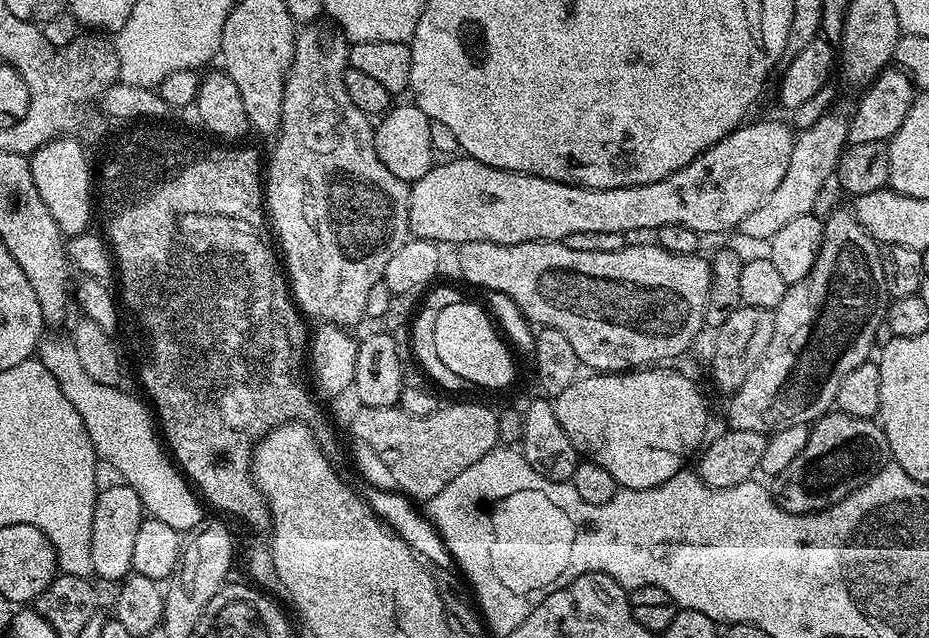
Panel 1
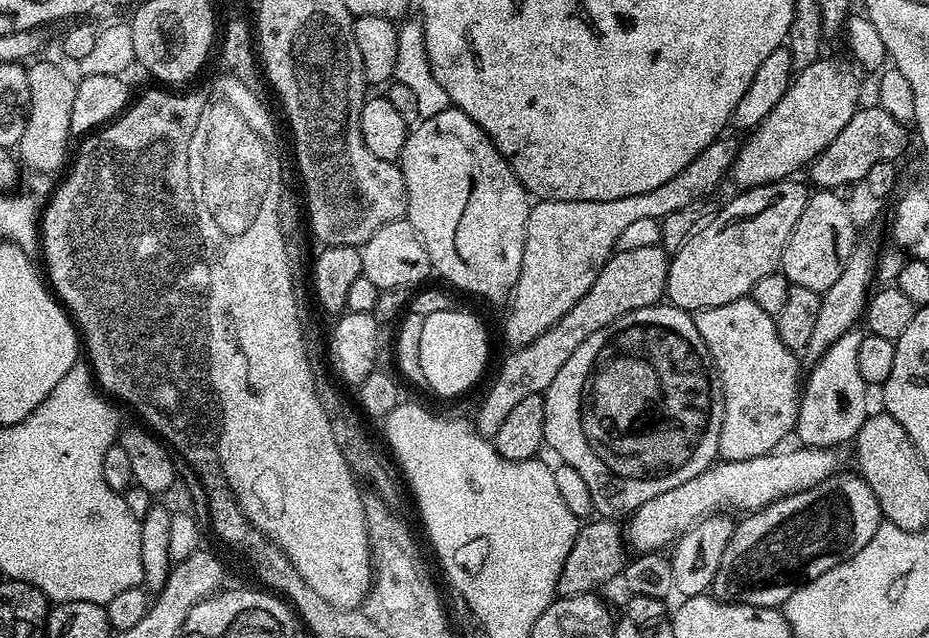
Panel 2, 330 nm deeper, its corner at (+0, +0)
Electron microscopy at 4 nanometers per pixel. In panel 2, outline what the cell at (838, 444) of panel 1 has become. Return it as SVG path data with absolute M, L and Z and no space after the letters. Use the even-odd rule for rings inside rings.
M841 470L829 480L824 480L805 492L795 492L783 496L757 512L747 513L744 520L735 525L730 538L730 546L726 546L726 554L722 554L722 566L714 578L710 589L711 595L718 600L728 600L732 604L749 604L750 606L766 606L780 608L797 588L807 584L809 580L826 574L843 560L848 560L878 530L882 523L878 498L874 498L874 490L866 486L864 479L855 471Z

